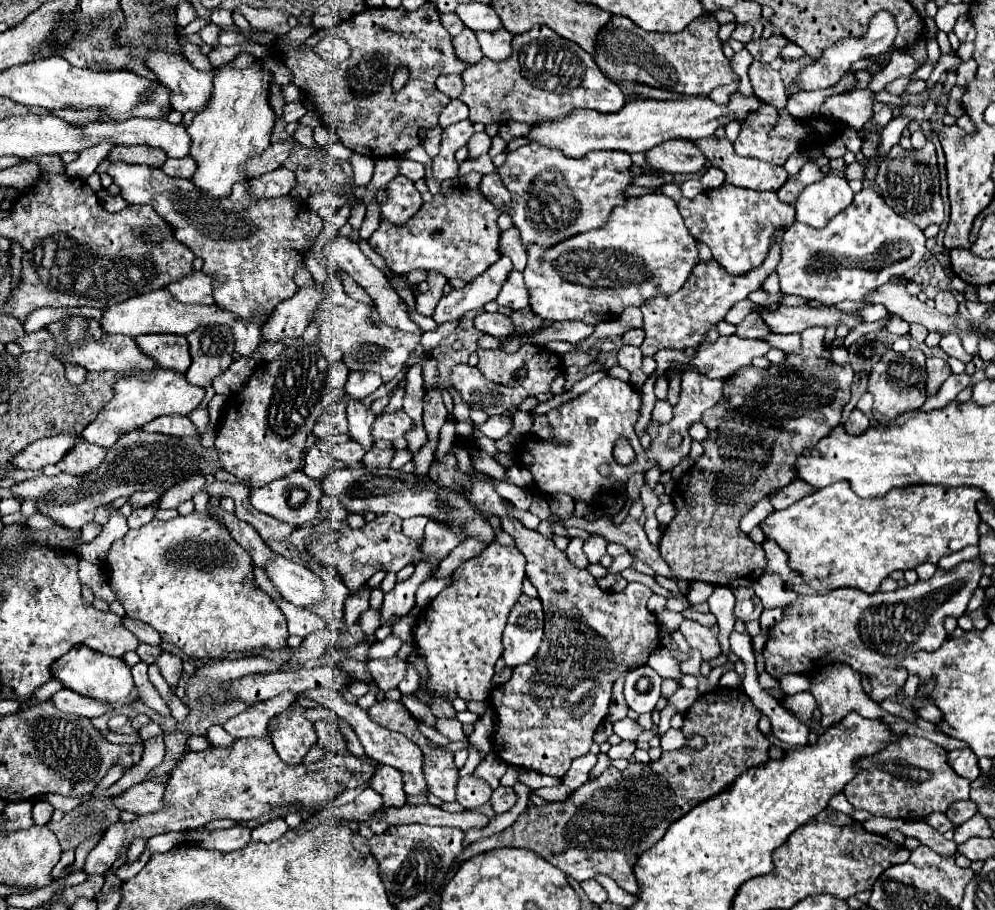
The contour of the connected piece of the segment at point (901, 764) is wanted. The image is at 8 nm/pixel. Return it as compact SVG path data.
M903 736L899 744L891 744L879 756L859 760L859 768L859 778L851 780L843 794L855 810L867 810L873 816L923 820L931 812L947 812L949 804L967 800L971 792L971 780L951 770L943 748L919 736Z

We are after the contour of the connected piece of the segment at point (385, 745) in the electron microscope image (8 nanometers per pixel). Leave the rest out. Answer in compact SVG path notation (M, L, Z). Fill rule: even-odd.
M319 686L319 688L313 688L313 690L305 690L301 696L305 696L309 700L315 700L315 702L327 706L333 714L337 714L339 718L347 720L353 726L353 730L357 732L357 736L359 736L359 740L361 740L361 744L365 748L365 754L369 758L373 758L375 762L383 762L383 764L401 768L403 770L403 780L405 780L405 792L407 794L429 794L427 792L427 784L425 784L425 774L423 774L423 752L411 740L405 740L403 734L393 732L393 730L387 730L387 728L371 722L369 714L363 708L345 702L345 698L343 698L341 692L335 692L331 688Z

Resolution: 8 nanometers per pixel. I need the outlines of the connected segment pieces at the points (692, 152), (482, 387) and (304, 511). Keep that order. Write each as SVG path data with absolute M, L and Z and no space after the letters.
M671 140L663 142L649 152L645 152L645 164L671 174L695 174L705 163L705 156L691 140Z
M469 364L453 366L449 382L473 410L483 410L491 416L503 414L511 408L511 404L519 406L527 398L523 388L509 388L491 382L475 366Z
M295 470L295 472L291 472L291 474L287 474L287 476L279 478L279 480L273 480L271 484L267 484L263 488L251 490L251 504L259 512L269 514L269 516L273 516L273 518L277 518L281 522L287 522L287 524L299 528L299 526L303 526L307 522L317 520L319 510L321 510L321 506L319 506L321 494L323 494L323 486L321 486L319 480L309 478L301 470Z

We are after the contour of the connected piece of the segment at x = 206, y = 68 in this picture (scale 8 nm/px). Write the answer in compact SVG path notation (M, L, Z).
M187 44L187 46L183 48L183 54L189 58L191 66L195 66L197 70L201 70L201 72L211 72L211 70L213 70L213 66L211 66L209 58L199 50L199 46Z

